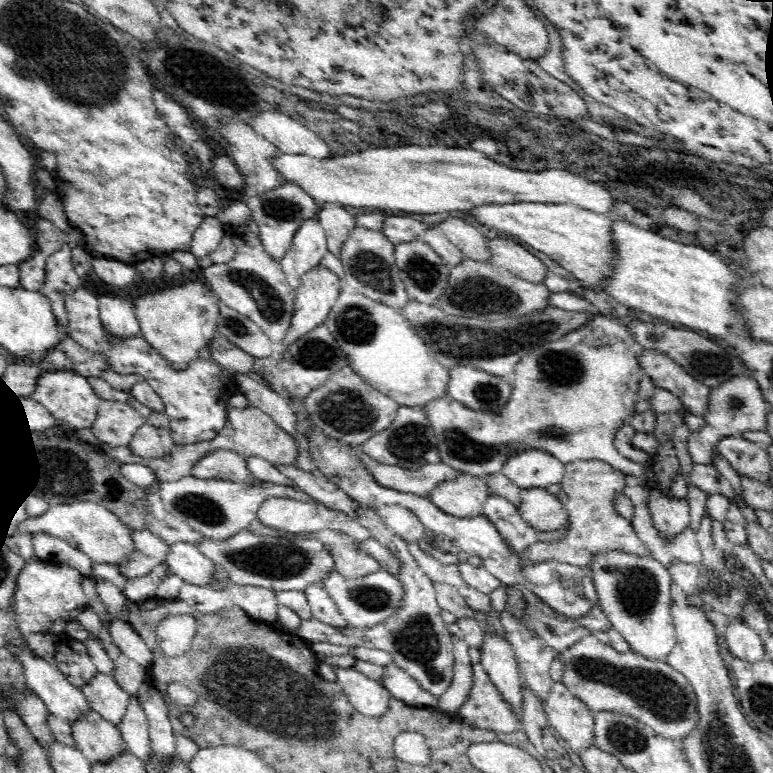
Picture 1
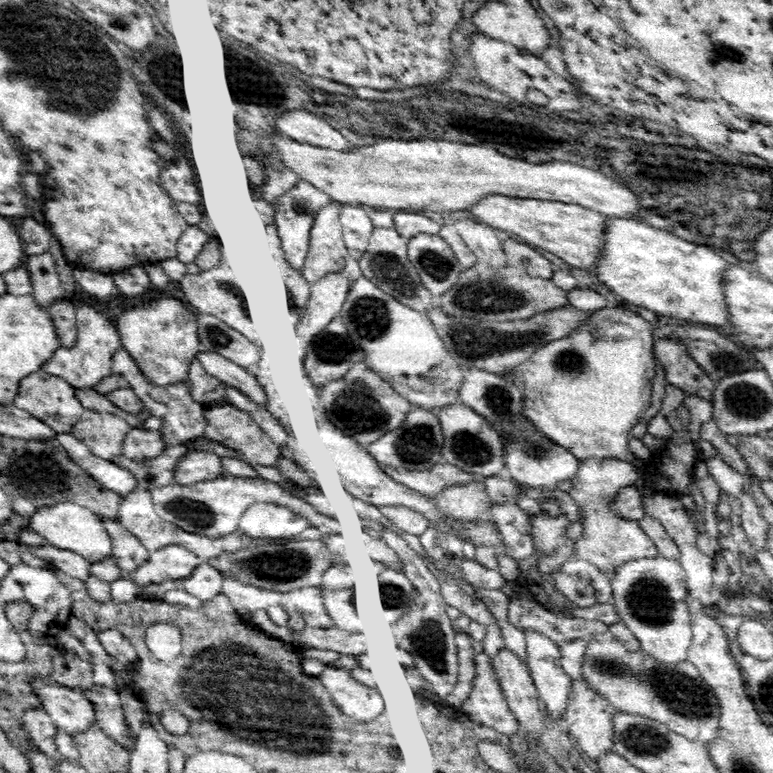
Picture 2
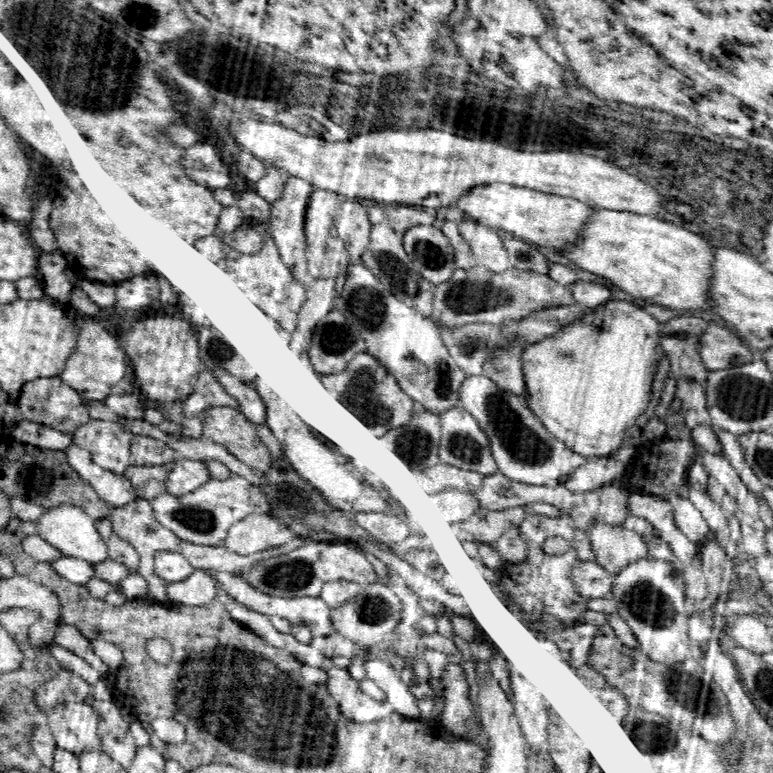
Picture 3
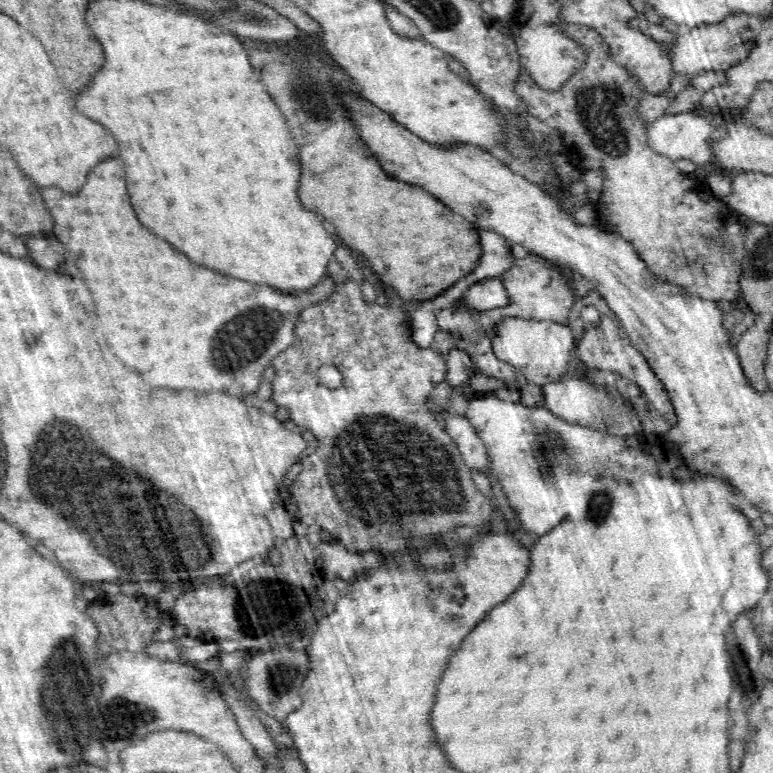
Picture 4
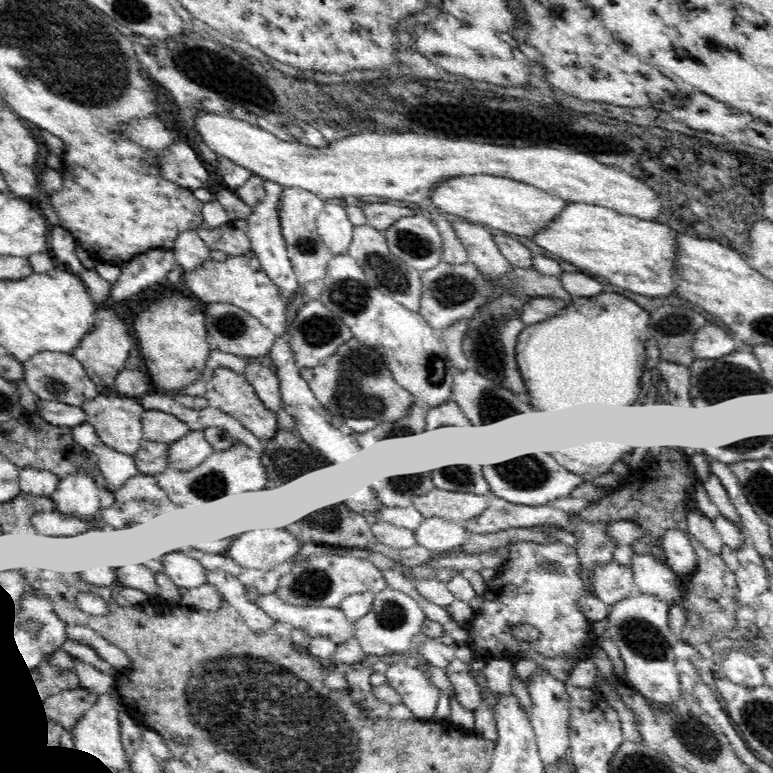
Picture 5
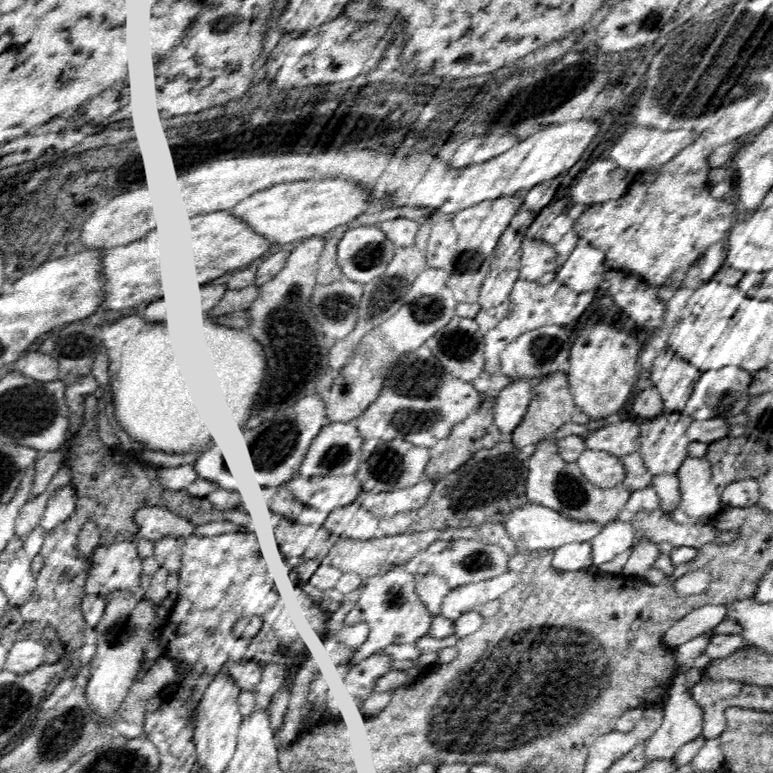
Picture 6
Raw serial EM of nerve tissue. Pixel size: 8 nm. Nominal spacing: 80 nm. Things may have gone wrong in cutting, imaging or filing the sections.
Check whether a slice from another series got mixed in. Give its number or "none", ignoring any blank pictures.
4

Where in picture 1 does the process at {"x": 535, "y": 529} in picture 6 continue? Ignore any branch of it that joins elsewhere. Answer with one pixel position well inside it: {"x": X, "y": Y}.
{"x": 303, "y": 517}

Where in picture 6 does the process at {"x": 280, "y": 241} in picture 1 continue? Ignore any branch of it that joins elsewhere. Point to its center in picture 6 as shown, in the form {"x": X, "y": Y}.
{"x": 495, "y": 286}

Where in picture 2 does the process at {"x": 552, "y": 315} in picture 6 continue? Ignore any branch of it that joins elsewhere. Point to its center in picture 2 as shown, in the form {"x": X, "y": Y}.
{"x": 231, "y": 292}

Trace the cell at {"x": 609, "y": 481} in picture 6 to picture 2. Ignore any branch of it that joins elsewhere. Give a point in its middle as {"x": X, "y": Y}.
{"x": 196, "y": 466}

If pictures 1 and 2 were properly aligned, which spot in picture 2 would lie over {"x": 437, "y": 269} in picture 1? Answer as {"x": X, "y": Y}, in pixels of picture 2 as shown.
{"x": 450, "y": 265}

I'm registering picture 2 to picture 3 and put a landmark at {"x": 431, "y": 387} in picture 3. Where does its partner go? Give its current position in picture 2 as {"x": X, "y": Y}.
{"x": 433, "y": 391}

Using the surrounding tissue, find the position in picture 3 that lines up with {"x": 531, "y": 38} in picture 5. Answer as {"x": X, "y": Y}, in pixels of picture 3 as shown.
{"x": 547, "y": 38}

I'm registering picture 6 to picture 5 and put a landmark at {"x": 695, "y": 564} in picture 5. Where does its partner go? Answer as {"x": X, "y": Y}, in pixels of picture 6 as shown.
{"x": 69, "y": 548}

